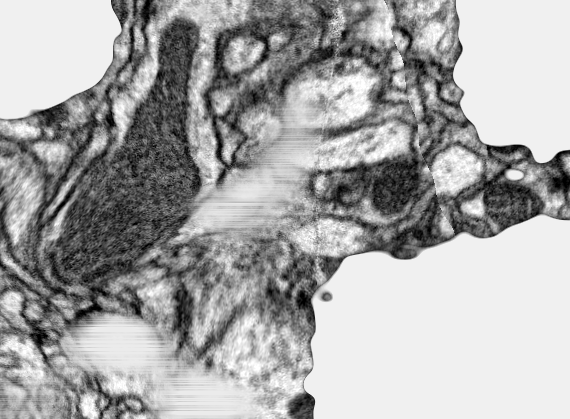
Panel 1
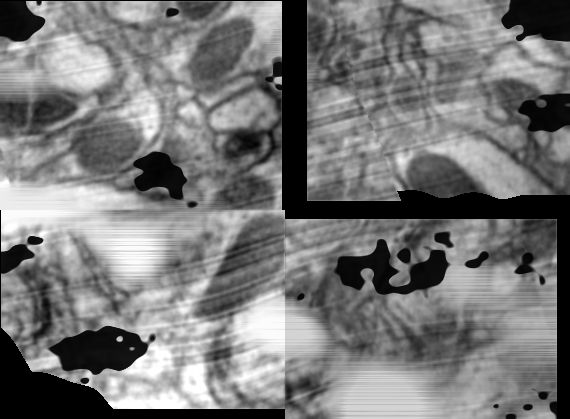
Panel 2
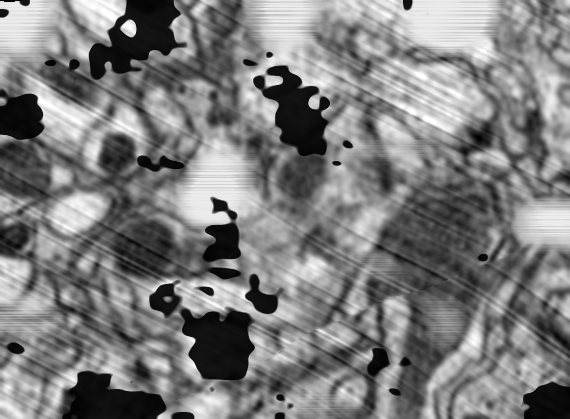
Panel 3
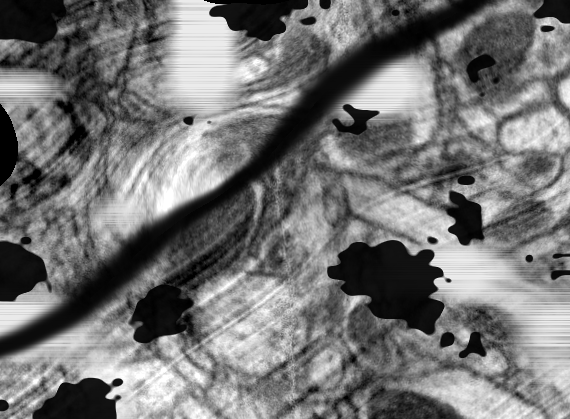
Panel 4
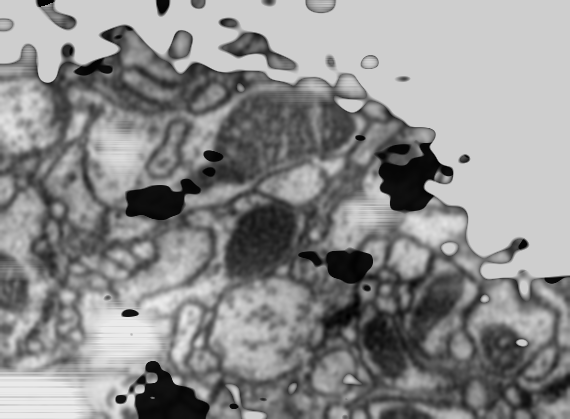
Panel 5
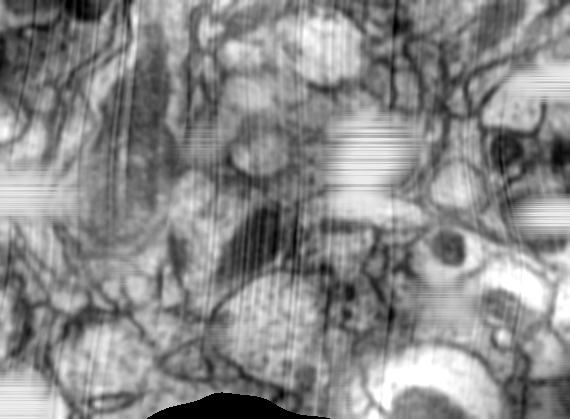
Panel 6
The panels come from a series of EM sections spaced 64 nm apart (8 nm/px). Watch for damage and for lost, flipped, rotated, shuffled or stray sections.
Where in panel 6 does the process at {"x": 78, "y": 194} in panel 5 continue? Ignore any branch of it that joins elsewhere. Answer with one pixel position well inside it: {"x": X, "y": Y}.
{"x": 98, "y": 270}

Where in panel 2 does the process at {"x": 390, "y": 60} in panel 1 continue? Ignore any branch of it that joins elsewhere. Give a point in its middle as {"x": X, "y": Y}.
{"x": 240, "y": 42}

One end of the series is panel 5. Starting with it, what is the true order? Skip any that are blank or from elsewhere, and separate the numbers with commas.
5, 4, 2, 6, 3, 1

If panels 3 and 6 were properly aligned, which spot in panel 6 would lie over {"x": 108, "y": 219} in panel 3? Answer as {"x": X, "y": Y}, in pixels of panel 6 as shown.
{"x": 428, "y": 183}

